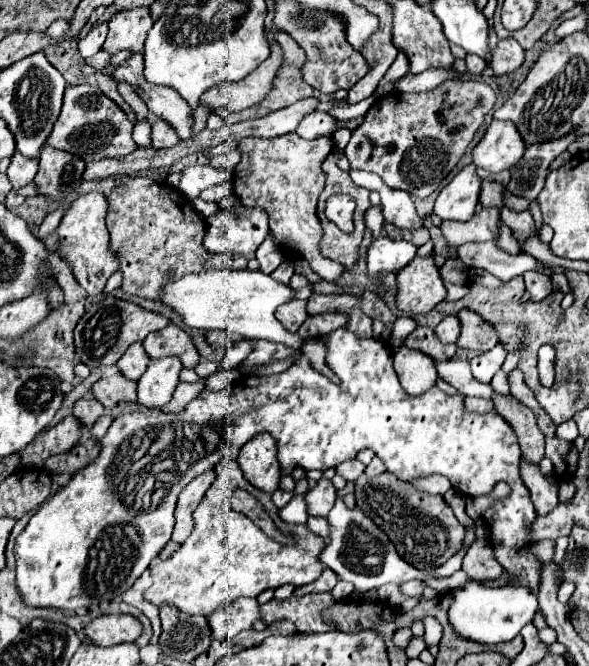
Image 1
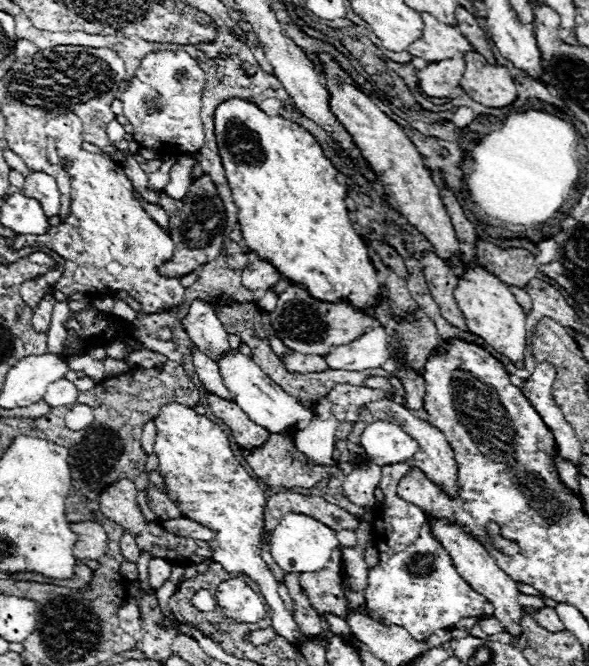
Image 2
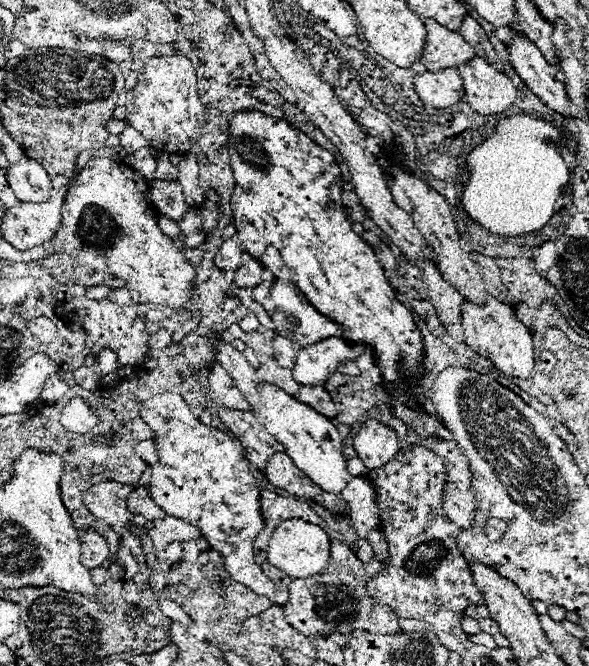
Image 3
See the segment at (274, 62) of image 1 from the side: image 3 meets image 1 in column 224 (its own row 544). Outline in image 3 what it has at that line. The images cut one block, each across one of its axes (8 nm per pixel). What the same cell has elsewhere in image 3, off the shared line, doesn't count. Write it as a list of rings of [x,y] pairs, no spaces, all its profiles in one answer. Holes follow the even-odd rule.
[[[80,530],[82,536],[82,562],[92,570],[102,566],[110,558],[110,550],[106,540],[100,536],[98,530]]]

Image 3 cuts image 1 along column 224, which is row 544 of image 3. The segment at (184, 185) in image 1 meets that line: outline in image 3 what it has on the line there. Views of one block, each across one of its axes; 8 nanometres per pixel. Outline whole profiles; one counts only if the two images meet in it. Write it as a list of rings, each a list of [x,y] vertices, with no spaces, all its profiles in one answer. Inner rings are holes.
[[[172,542],[164,552],[160,552],[156,556],[156,568],[160,570],[170,570],[182,556],[182,544],[180,542]]]

